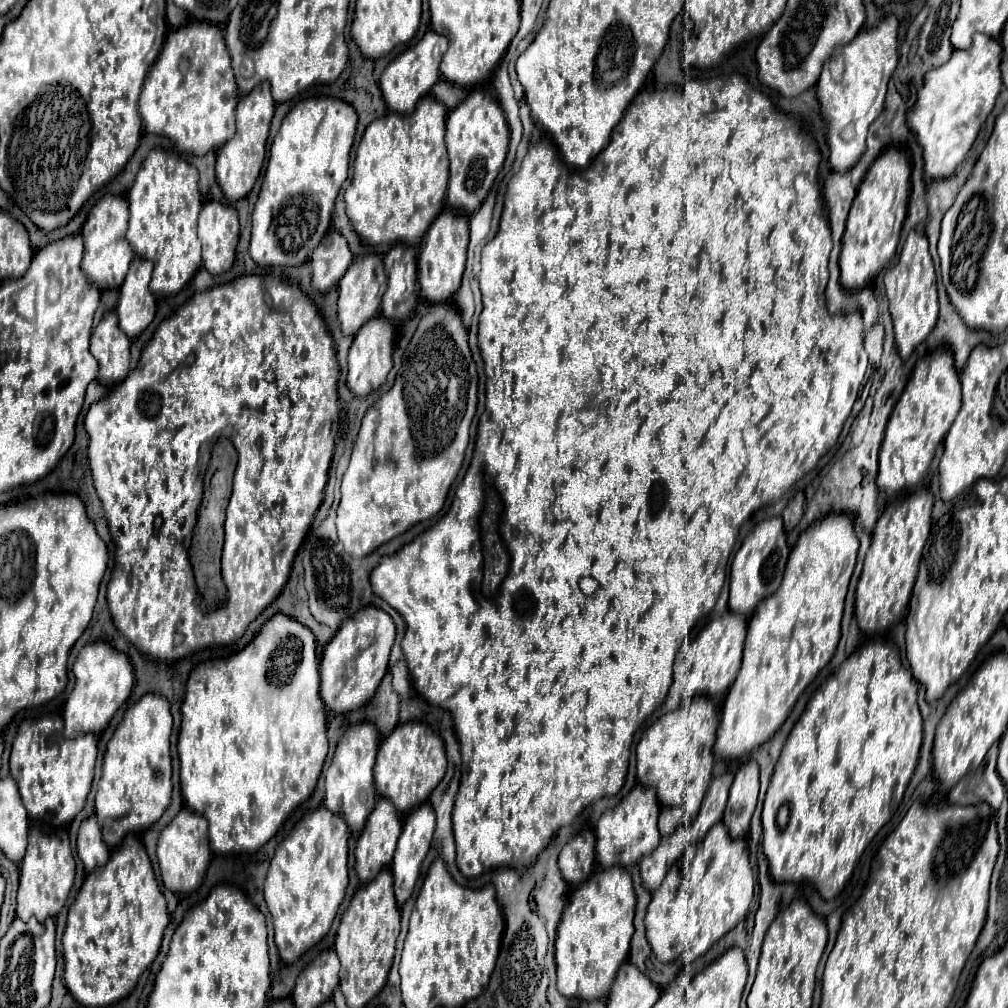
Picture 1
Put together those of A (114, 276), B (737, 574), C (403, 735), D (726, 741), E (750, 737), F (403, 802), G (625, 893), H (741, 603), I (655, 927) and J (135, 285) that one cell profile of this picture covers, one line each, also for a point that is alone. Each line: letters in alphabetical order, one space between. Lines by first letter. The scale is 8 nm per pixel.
A
B H
C F
D E
G
I
J

